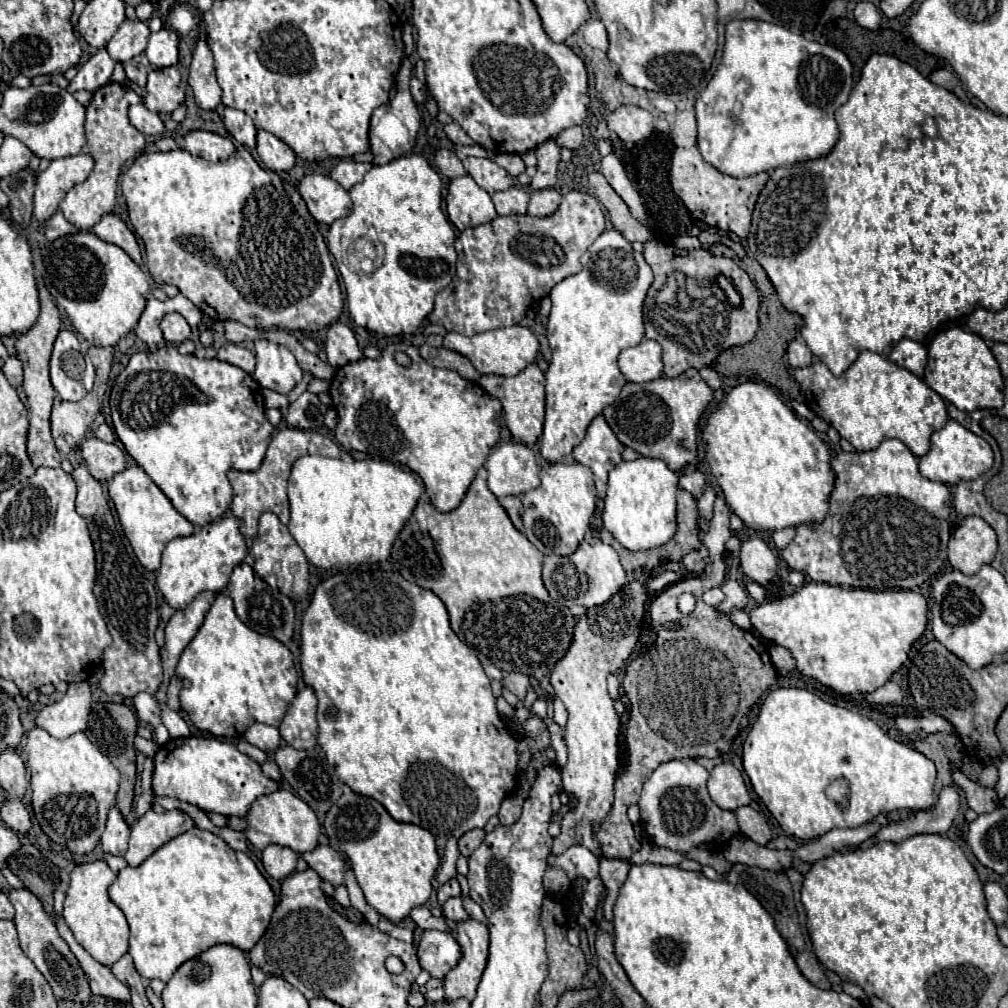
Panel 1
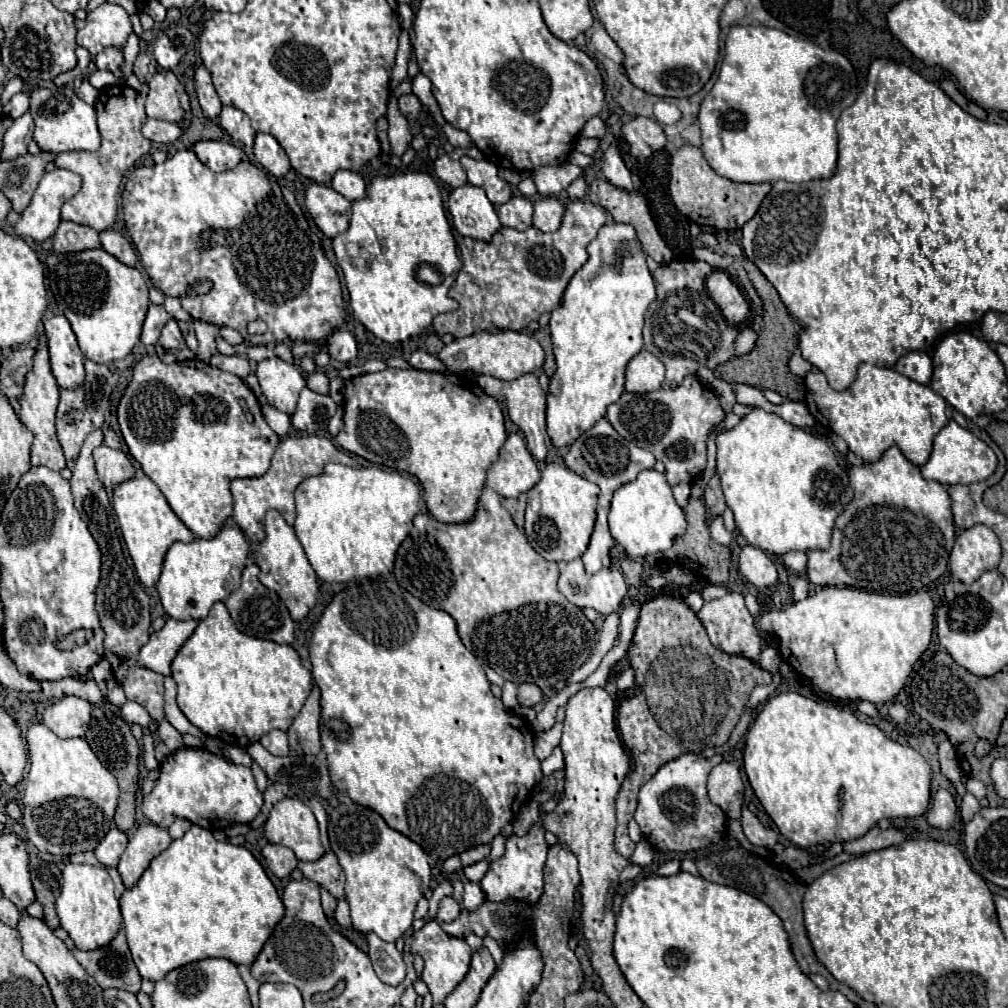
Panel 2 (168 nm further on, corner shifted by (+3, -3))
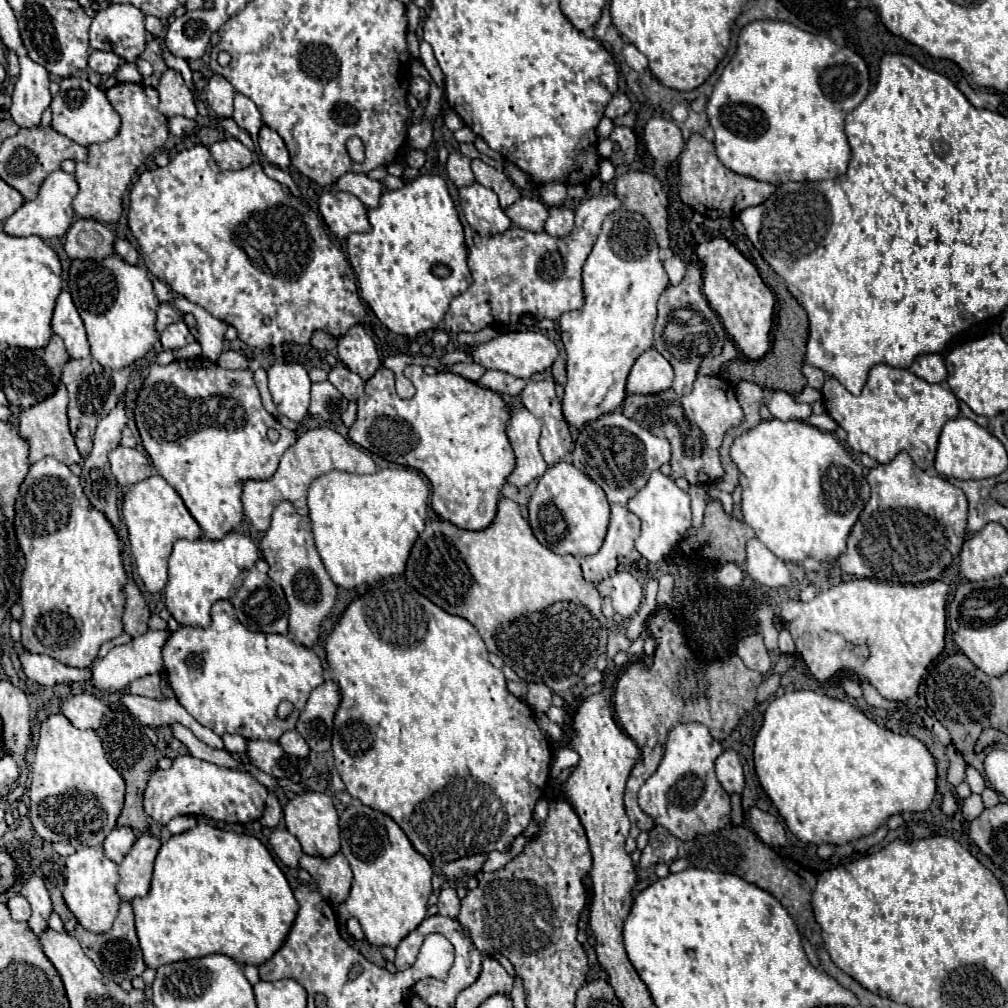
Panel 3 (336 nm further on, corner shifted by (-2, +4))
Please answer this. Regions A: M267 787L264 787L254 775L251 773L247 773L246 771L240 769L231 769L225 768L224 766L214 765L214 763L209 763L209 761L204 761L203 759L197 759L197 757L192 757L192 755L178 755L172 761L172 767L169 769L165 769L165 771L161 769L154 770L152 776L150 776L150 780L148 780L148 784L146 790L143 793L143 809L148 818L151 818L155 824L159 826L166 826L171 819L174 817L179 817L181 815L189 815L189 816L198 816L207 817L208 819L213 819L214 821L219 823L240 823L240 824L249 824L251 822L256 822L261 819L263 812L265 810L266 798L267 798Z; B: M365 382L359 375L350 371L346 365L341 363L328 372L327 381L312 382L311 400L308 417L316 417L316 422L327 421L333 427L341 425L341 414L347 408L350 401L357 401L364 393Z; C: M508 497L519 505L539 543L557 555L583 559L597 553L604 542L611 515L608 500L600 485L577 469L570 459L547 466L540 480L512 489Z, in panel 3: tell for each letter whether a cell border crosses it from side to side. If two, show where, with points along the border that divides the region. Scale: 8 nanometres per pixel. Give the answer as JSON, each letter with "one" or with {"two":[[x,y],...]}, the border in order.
{"A":"one","B":{"two":[[327,381],[338,391],[348,402]]},"C":{"two":[[537,480],[526,504],[528,511],[527,520]]}}

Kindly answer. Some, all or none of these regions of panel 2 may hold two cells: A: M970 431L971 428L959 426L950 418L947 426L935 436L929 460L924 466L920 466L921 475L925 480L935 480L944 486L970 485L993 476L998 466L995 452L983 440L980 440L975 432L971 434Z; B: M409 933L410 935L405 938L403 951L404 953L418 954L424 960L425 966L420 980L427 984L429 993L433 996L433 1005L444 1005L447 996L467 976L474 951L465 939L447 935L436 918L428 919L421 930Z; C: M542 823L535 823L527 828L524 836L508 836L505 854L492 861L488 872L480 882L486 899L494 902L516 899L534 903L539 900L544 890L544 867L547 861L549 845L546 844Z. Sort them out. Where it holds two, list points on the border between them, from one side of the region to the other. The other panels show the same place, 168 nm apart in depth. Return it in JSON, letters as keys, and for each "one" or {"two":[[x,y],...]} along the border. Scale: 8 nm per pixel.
{"A":"one","B":"one","C":"one"}

